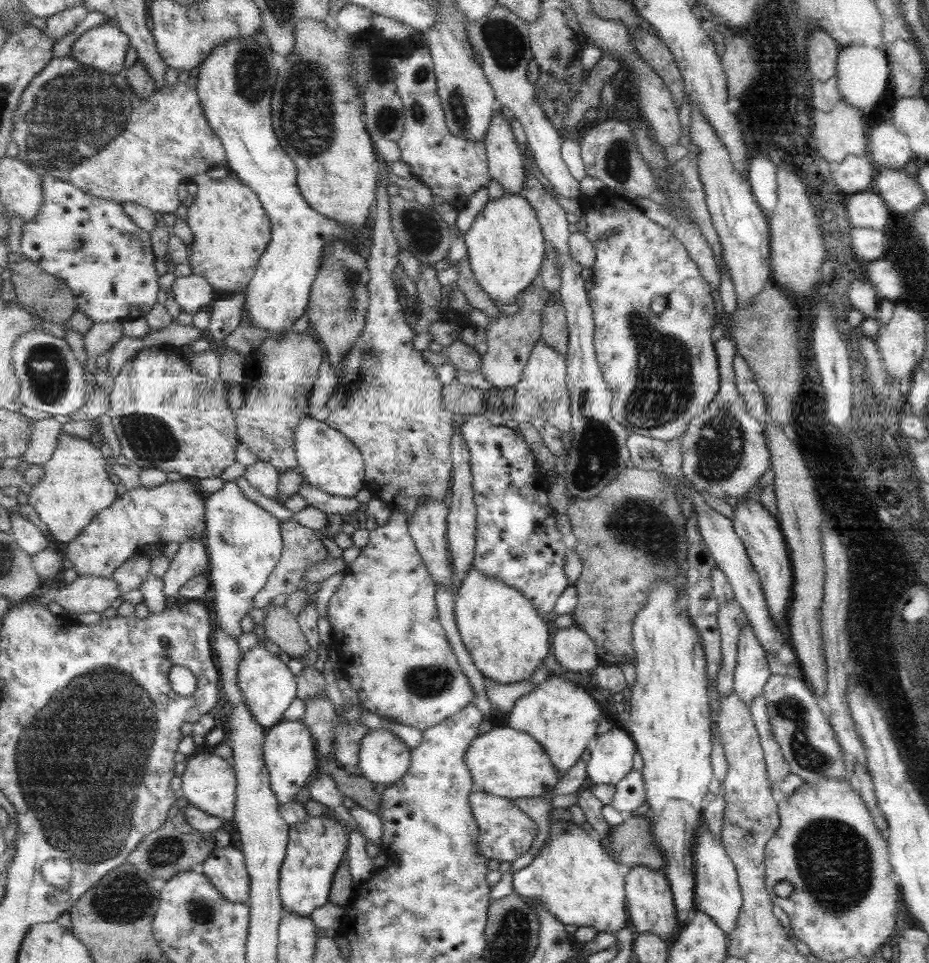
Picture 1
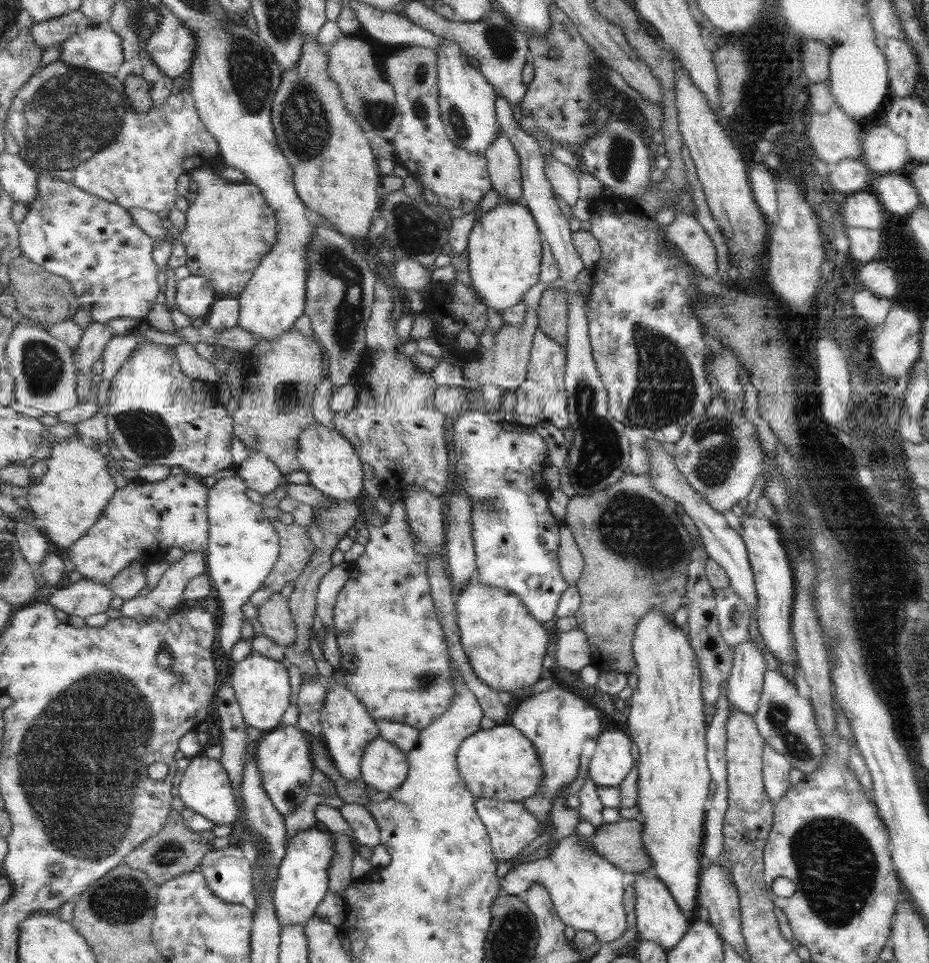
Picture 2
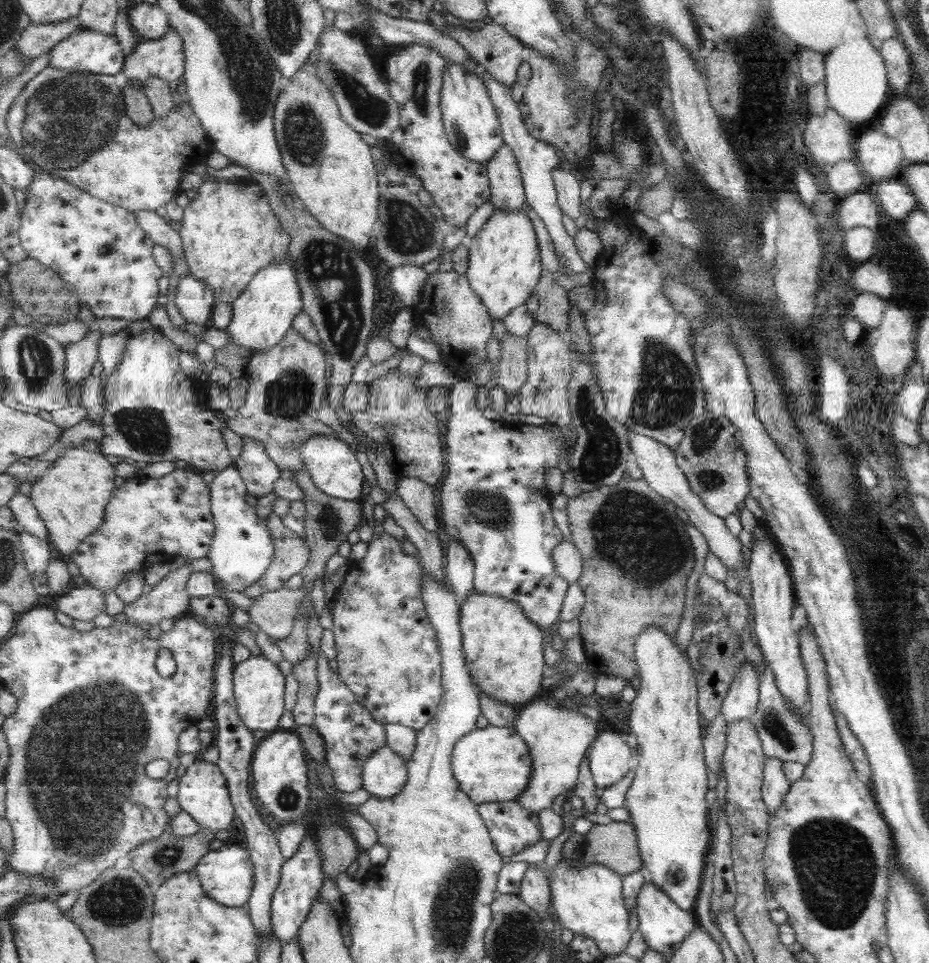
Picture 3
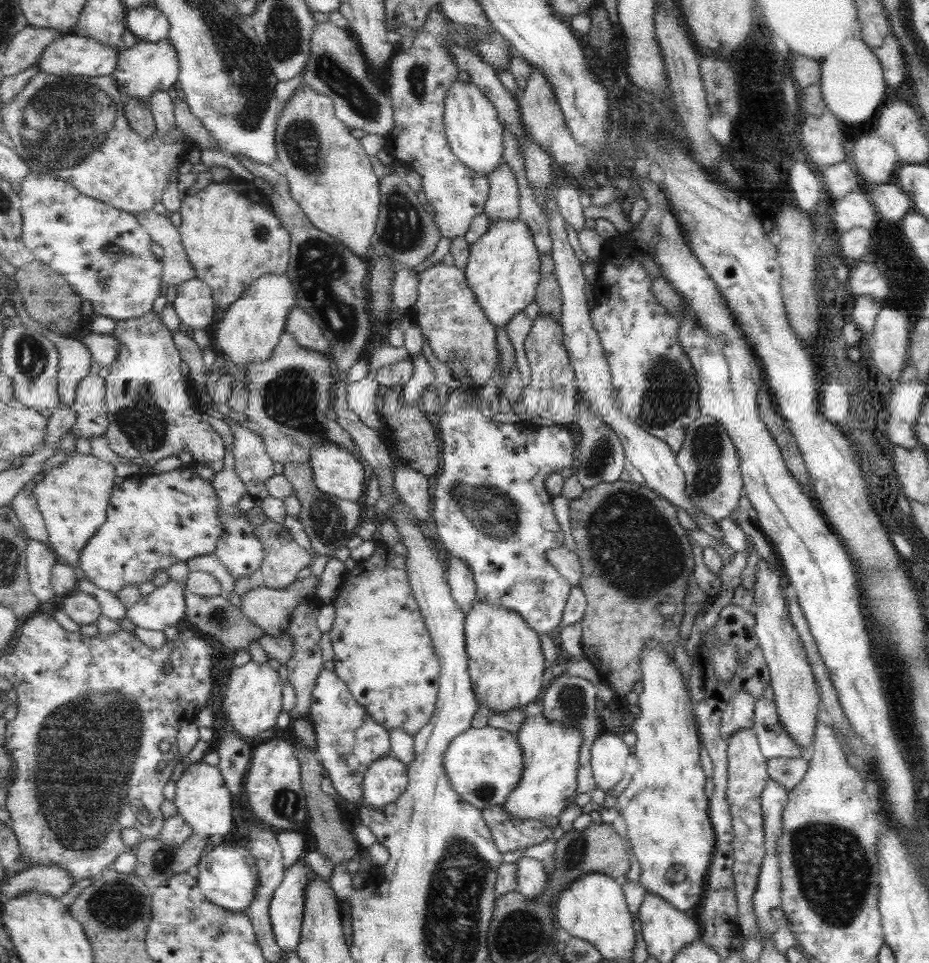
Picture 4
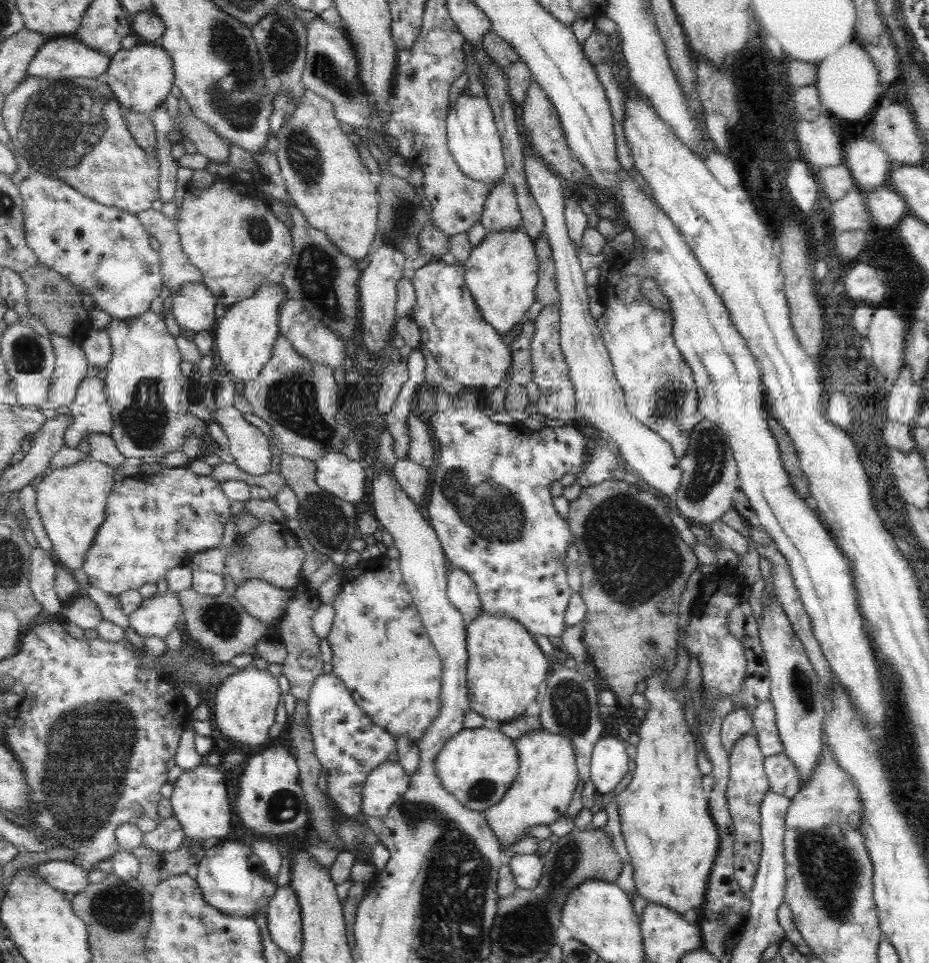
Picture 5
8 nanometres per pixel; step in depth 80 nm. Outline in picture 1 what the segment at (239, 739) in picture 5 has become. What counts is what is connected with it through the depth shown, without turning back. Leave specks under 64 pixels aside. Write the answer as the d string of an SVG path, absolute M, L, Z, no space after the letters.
M263 637L255 648L244 654L240 664L239 684L255 720L268 729L284 720L283 714L298 696L298 677L289 670L287 663L281 661L279 655L268 652L262 642Z

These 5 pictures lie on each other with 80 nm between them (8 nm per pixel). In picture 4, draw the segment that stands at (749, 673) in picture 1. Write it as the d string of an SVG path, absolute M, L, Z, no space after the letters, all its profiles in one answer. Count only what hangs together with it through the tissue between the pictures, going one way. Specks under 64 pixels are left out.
M744 688L737 691L726 702L719 725L720 737L724 741L736 731L736 728L750 728L754 702L754 696L751 696Z

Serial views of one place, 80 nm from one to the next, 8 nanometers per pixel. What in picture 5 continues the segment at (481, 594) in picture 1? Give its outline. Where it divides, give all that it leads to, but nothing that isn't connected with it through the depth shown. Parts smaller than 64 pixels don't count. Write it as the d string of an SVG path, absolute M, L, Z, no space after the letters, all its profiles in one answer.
M481 613L468 625L468 680L470 689L471 711L478 712L487 720L495 722L513 722L523 716L530 705L542 695L547 680L547 675L556 664L552 659L541 652L539 644L535 642L533 633L529 632L516 618L509 616L493 616L489 613Z

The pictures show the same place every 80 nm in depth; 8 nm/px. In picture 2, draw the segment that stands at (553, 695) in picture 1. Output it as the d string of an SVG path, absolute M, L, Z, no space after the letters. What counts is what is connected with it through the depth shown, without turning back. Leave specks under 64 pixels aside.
M559 682L549 690L525 697L511 716L511 725L516 726L537 747L544 770L543 784L538 795L555 794L579 776L583 744L601 734L602 713L581 696L562 688Z

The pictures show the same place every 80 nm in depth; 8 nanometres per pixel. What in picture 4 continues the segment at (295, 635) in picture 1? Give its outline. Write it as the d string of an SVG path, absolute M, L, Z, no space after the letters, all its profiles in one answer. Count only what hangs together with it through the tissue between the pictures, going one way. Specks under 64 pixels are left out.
M309 575L304 579L297 579L294 584L284 589L277 590L264 586L255 587L240 596L242 611L249 620L265 630L269 639L275 640L287 634L293 614L295 614L295 608L299 608L299 603L312 600L311 596L315 592L316 584L319 584L317 576Z

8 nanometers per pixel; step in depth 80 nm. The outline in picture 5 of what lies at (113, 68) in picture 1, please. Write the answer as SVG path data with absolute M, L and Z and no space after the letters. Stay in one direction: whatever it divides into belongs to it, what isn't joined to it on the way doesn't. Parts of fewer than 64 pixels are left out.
M75 36L50 38L36 52L34 59L30 62L28 74L31 76L42 76L43 78L97 78L106 74L111 64L112 56L105 52L91 48L90 45L79 41Z

